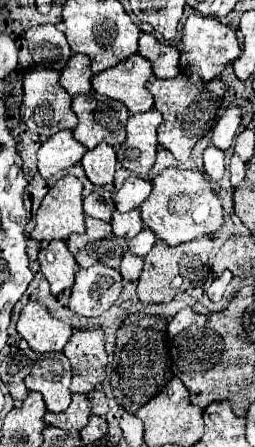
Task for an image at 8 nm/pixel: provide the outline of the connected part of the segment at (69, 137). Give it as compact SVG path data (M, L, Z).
M61 130L51 136L37 152L39 174L49 180L51 176L75 166L81 162L87 148L73 138L73 132Z

